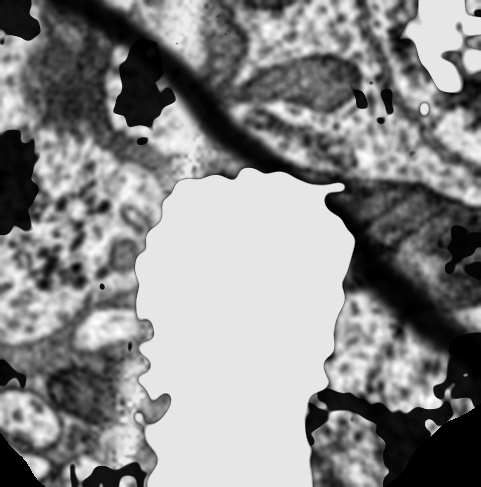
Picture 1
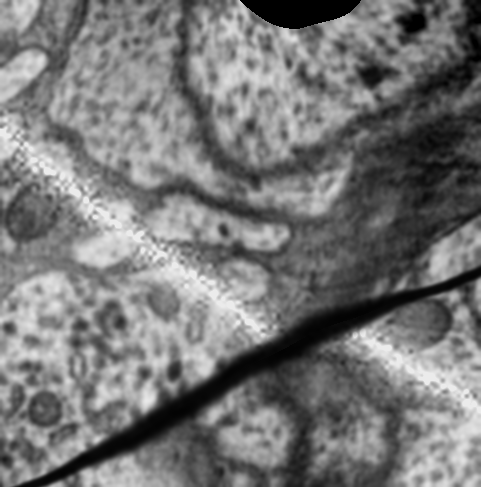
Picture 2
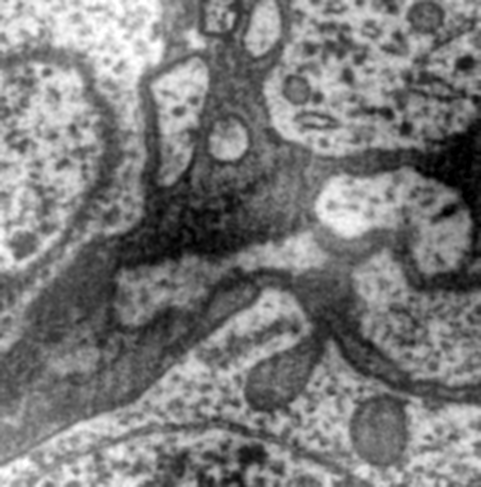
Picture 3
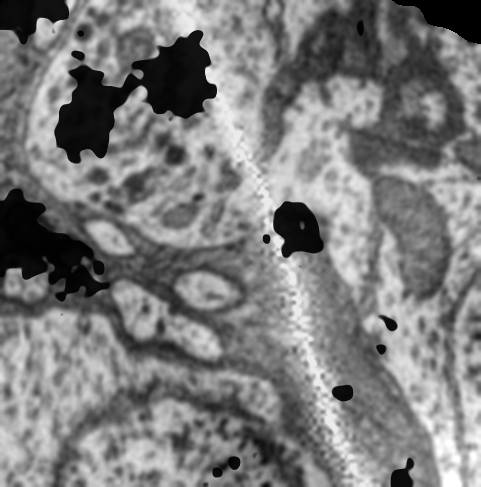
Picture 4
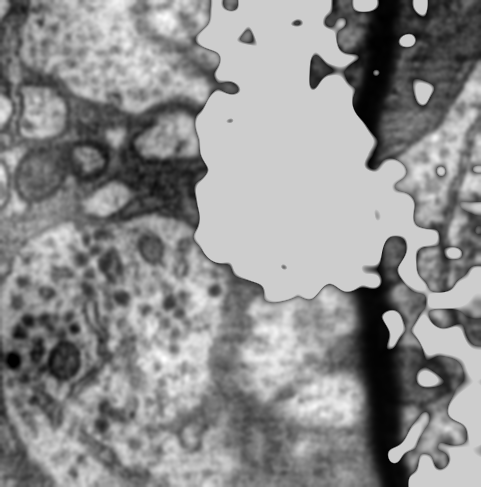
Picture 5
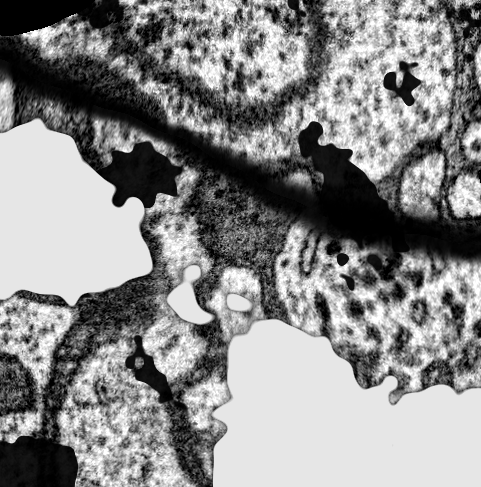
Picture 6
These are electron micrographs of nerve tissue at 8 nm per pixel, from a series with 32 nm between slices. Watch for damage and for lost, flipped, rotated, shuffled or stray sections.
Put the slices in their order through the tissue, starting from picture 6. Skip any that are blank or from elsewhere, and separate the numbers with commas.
6, 3, 1, 2, 5, 4

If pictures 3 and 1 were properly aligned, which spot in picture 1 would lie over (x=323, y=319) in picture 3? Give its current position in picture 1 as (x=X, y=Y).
(x=226, y=100)

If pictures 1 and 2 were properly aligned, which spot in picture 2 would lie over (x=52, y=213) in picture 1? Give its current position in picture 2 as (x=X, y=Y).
(x=124, y=410)

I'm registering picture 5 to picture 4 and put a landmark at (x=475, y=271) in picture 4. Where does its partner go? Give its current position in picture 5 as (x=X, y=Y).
(x=439, y=276)

